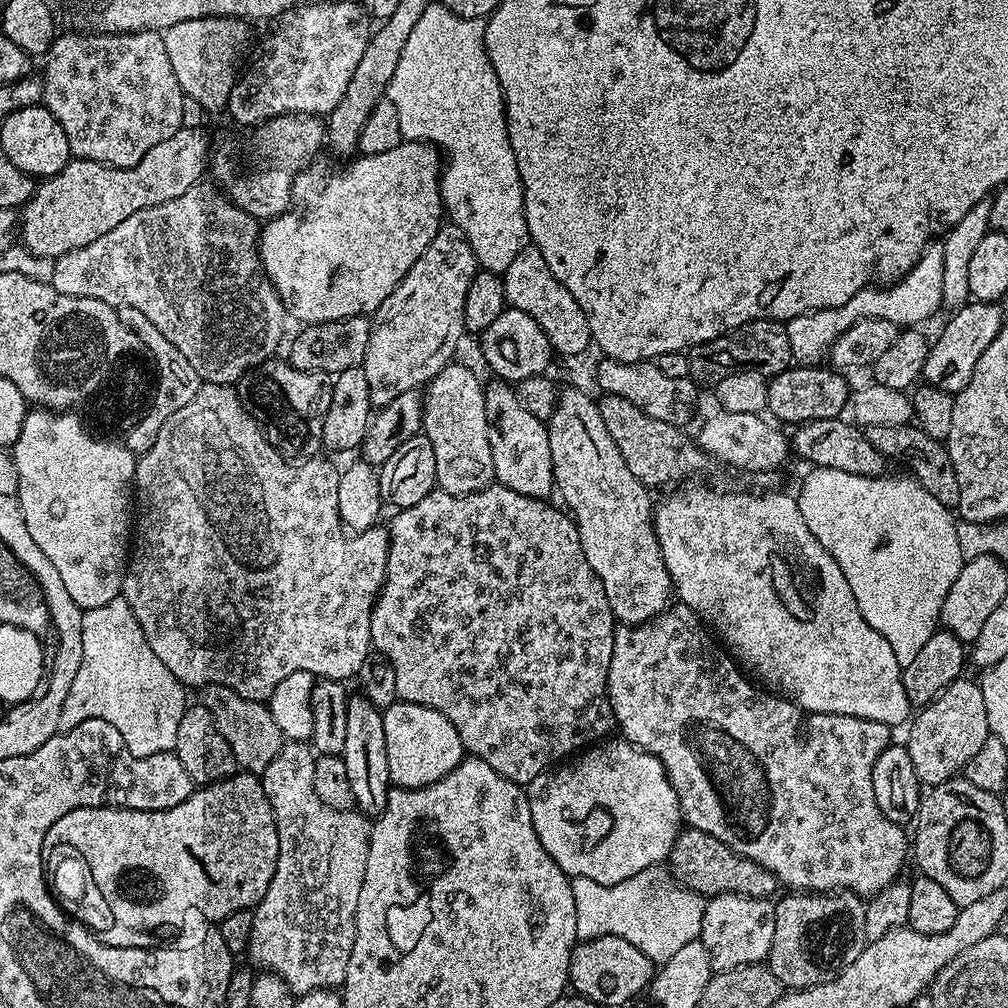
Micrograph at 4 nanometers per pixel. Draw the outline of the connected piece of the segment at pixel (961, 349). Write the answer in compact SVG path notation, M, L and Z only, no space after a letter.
M969 302L962 308L955 309L948 320L948 325L940 332L940 337L931 345L924 363L923 379L927 383L940 388L943 392L953 394L961 392L970 382L970 374L974 374L974 366L978 366L978 358L982 358L986 346L994 340L1002 326L1005 313L999 303L982 304Z

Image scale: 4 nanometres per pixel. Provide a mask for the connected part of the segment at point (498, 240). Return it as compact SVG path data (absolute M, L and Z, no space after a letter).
M432 3L418 18L418 26L406 38L406 46L398 58L398 70L394 70L394 78L388 83L387 100L394 102L398 110L398 122L402 122L402 134L404 140L421 140L424 144L435 144L442 153L443 168L440 174L440 202L443 211L446 213L453 225L462 230L462 234L470 242L470 246L476 255L476 263L483 271L503 274L514 262L518 250L529 247L528 225L524 213L524 187L518 174L518 162L514 158L514 150L510 146L510 134L508 133L508 119L504 113L504 95L502 86L490 66L490 58L484 49L484 24L479 19L468 20L465 16L456 16L450 9L444 7L443 3Z

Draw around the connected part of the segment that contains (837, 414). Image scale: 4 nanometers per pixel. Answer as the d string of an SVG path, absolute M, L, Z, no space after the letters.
M793 366L782 370L782 374L771 377L768 382L767 411L771 419L781 425L799 426L815 420L834 420L843 417L850 404L850 387L848 388L848 380L844 375L843 371L831 366Z

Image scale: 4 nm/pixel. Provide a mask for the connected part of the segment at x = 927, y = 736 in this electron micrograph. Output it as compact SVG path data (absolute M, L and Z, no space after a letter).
M961 678L946 686L946 690L942 690L934 702L919 709L911 717L911 724L906 747L914 766L914 774L924 786L941 784L963 773L969 756L974 754L978 746L982 746L982 742L986 742L990 734L986 722L986 701L975 679Z

